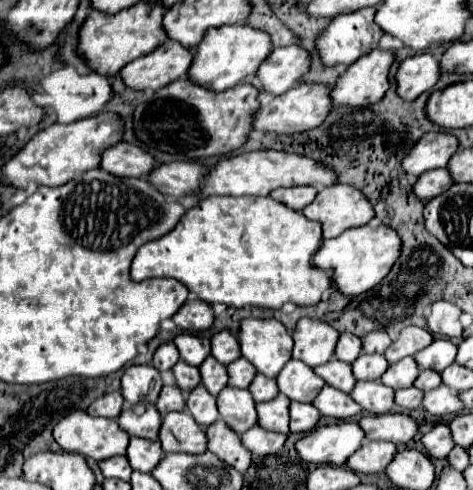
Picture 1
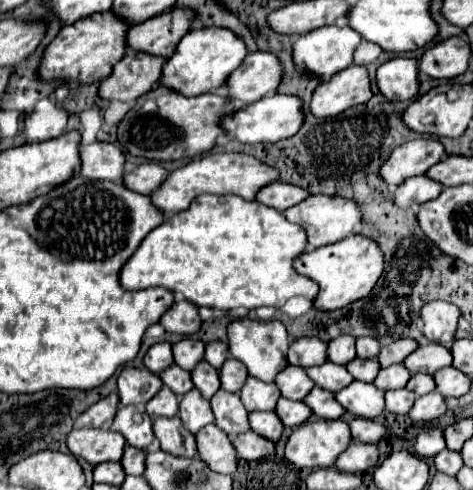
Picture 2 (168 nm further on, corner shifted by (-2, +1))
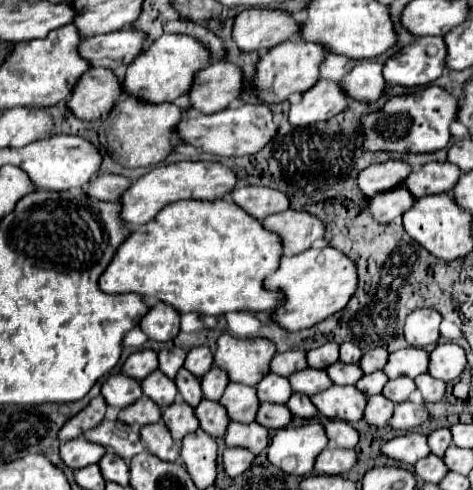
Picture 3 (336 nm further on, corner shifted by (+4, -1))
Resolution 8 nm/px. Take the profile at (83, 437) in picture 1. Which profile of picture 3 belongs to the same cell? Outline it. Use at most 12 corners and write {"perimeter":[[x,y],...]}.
{"perimeter":[[84,437],[60,445],[62,461],[74,471],[98,463],[106,449]]}

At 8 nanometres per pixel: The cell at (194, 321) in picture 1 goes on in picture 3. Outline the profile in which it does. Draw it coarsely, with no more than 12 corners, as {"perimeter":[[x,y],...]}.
{"perimeter":[[156,303],[140,321],[154,341],[172,341],[180,333],[180,315]]}

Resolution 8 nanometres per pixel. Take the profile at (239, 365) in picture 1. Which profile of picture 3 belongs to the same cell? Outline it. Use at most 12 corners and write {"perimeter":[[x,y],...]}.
{"perimeter":[[216,365],[202,377],[206,399],[218,401],[230,383]]}

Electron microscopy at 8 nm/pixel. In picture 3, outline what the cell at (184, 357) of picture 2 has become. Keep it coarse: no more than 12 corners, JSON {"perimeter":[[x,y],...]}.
{"perimeter":[[180,347],[158,353],[160,371],[170,379],[184,365],[186,351]]}

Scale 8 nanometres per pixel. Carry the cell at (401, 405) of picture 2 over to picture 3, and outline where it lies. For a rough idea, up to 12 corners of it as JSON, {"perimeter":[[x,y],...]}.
{"perimeter":[[384,395],[368,397],[364,419],[384,427],[394,415],[394,403]]}

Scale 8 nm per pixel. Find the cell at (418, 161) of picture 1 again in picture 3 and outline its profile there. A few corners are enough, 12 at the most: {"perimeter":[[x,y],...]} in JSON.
{"perimeter":[[388,159],[358,175],[366,197],[396,187],[412,173],[406,161]]}

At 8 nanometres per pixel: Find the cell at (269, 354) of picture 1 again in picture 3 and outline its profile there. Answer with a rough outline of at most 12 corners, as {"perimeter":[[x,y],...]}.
{"perimeter":[[218,337],[214,363],[258,385],[276,353],[264,337]]}

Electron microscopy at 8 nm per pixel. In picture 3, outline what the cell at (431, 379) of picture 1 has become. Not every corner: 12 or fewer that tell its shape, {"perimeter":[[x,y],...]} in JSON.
{"perimeter":[[414,379],[388,381],[382,395],[394,403],[408,401],[416,391]]}

